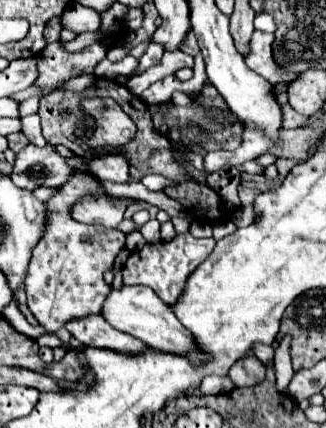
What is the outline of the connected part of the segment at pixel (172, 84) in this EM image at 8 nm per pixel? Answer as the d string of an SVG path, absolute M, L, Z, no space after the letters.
M167 76L155 84L151 84L143 94L141 94L141 100L151 106L151 104L157 104L157 102L167 102L171 100L173 92L175 90L181 90L185 94L191 94L191 88L189 88L189 82L179 82L175 76Z

